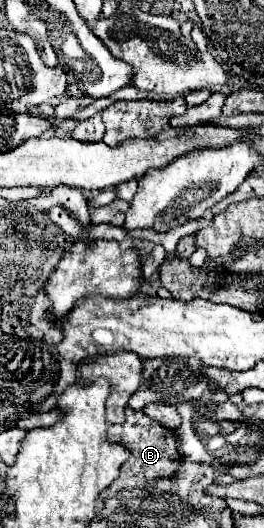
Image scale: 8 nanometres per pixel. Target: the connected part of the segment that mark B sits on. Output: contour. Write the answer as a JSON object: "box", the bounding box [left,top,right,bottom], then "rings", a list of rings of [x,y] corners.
{"box":[100,409,182,501],"rings":[[[126,409],[126,423],[124,425],[112,425],[110,427],[110,441],[112,443],[122,443],[130,449],[130,457],[122,465],[120,475],[113,483],[100,494],[102,501],[116,495],[123,489],[144,489],[148,487],[148,481],[152,479],[162,479],[162,477],[172,477],[182,463],[182,457],[176,449],[176,437],[170,429],[162,427],[158,421],[150,419],[142,411]]]}

